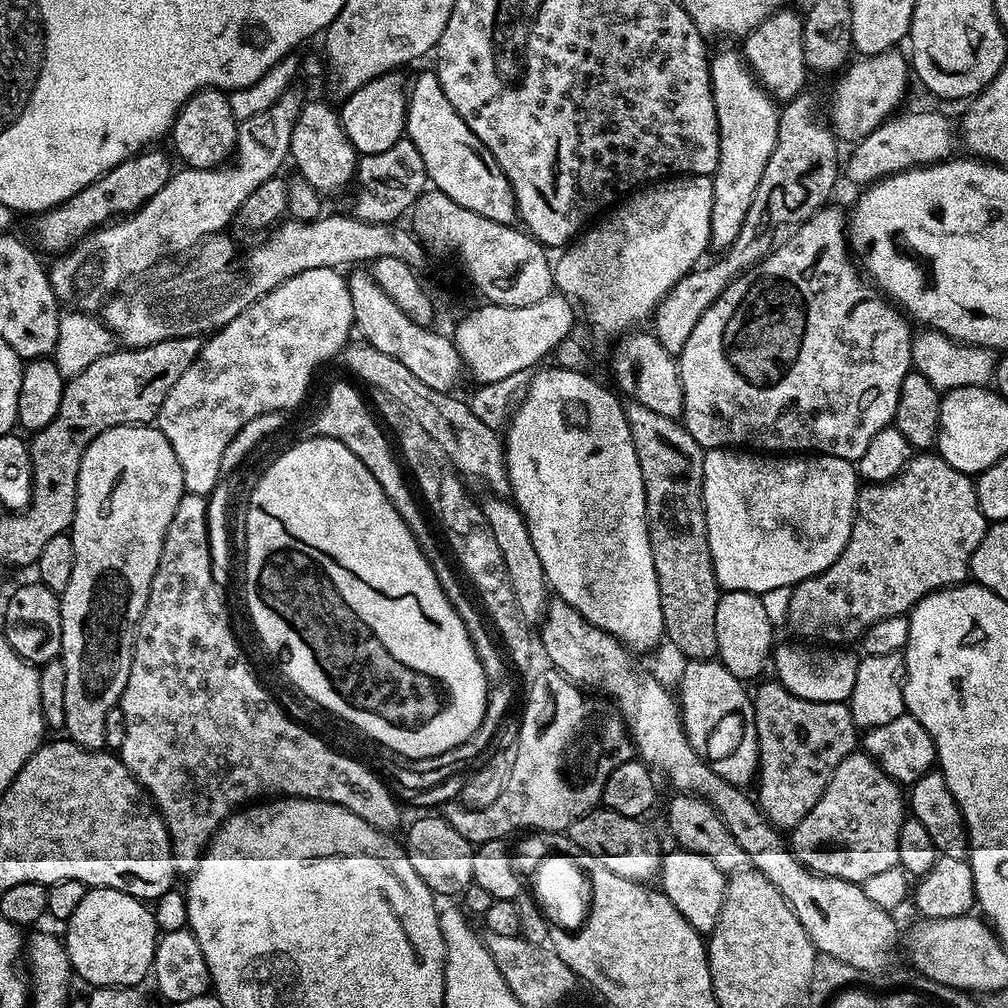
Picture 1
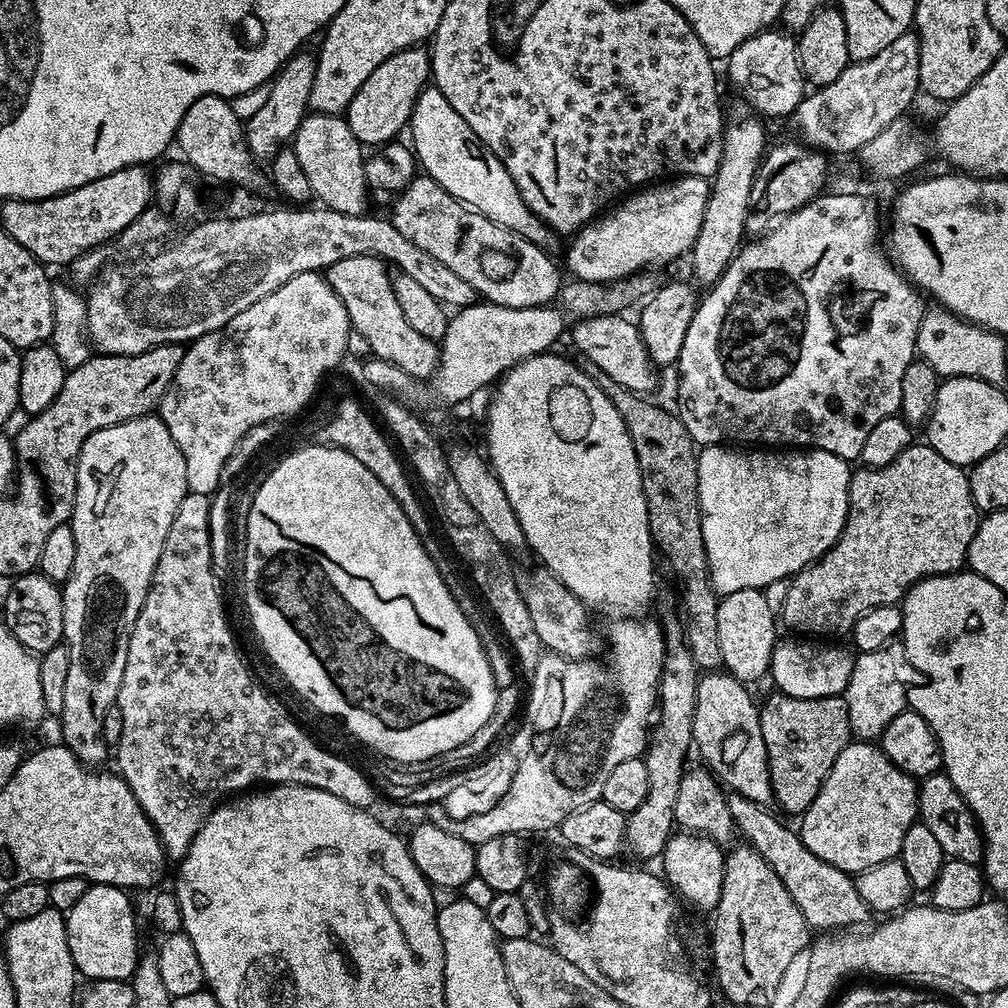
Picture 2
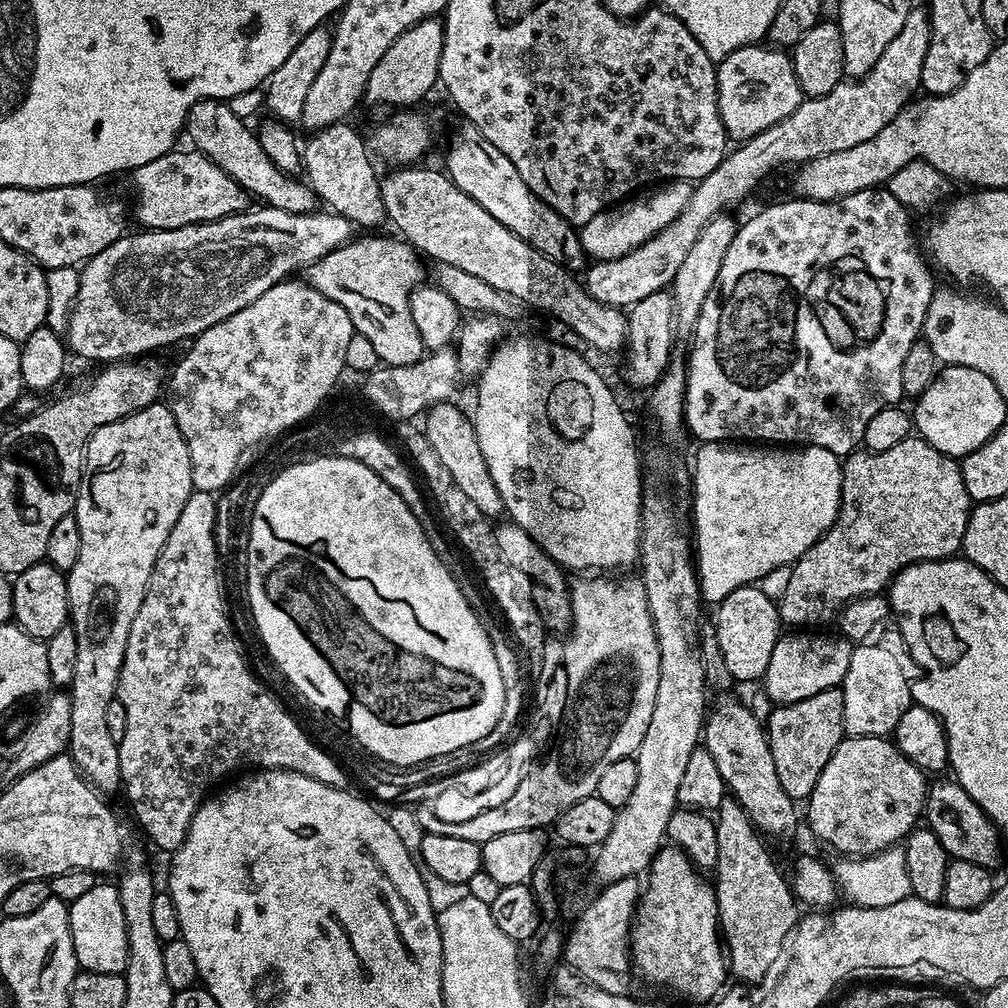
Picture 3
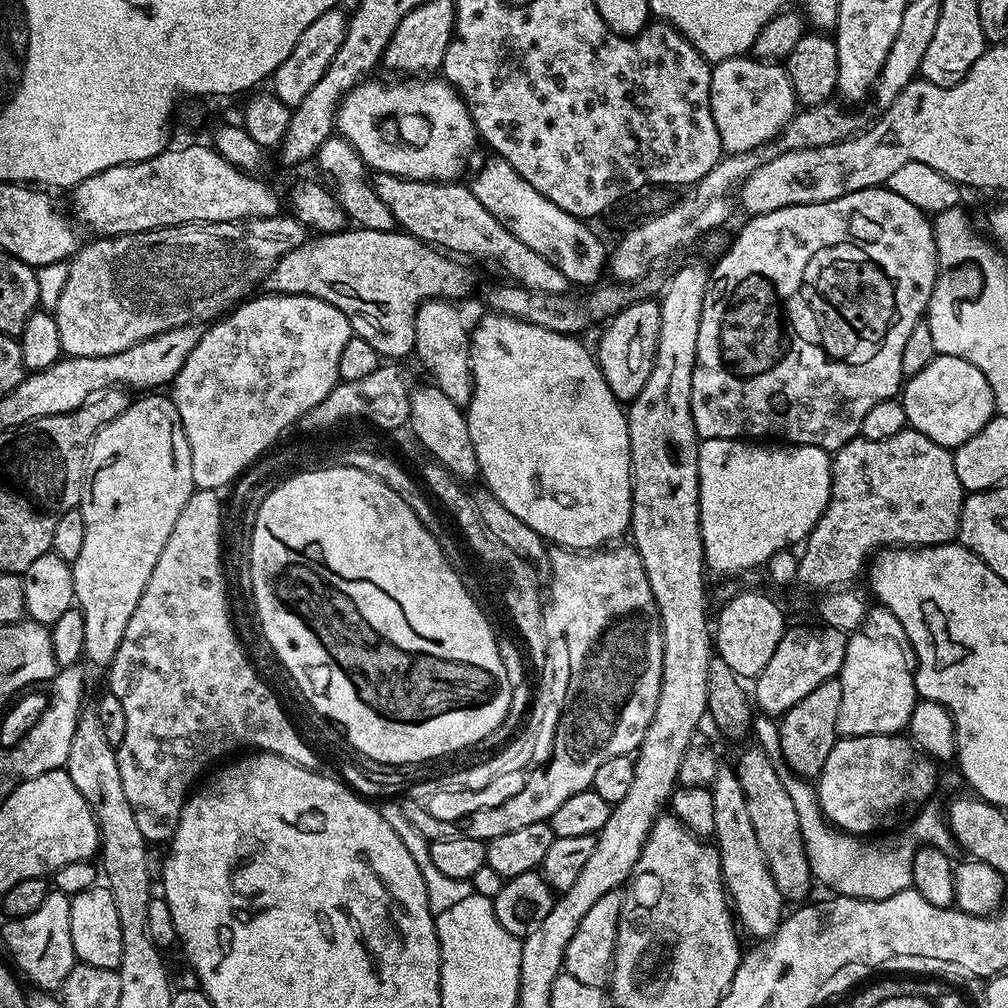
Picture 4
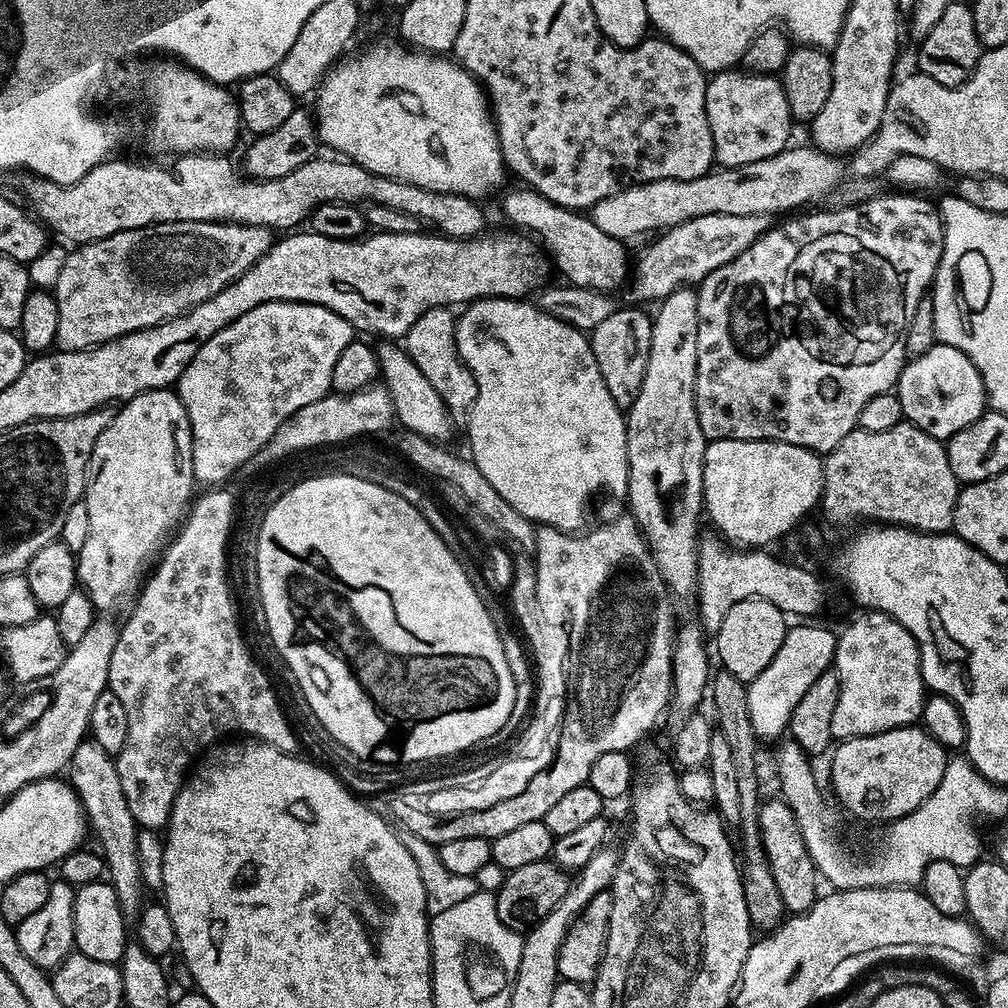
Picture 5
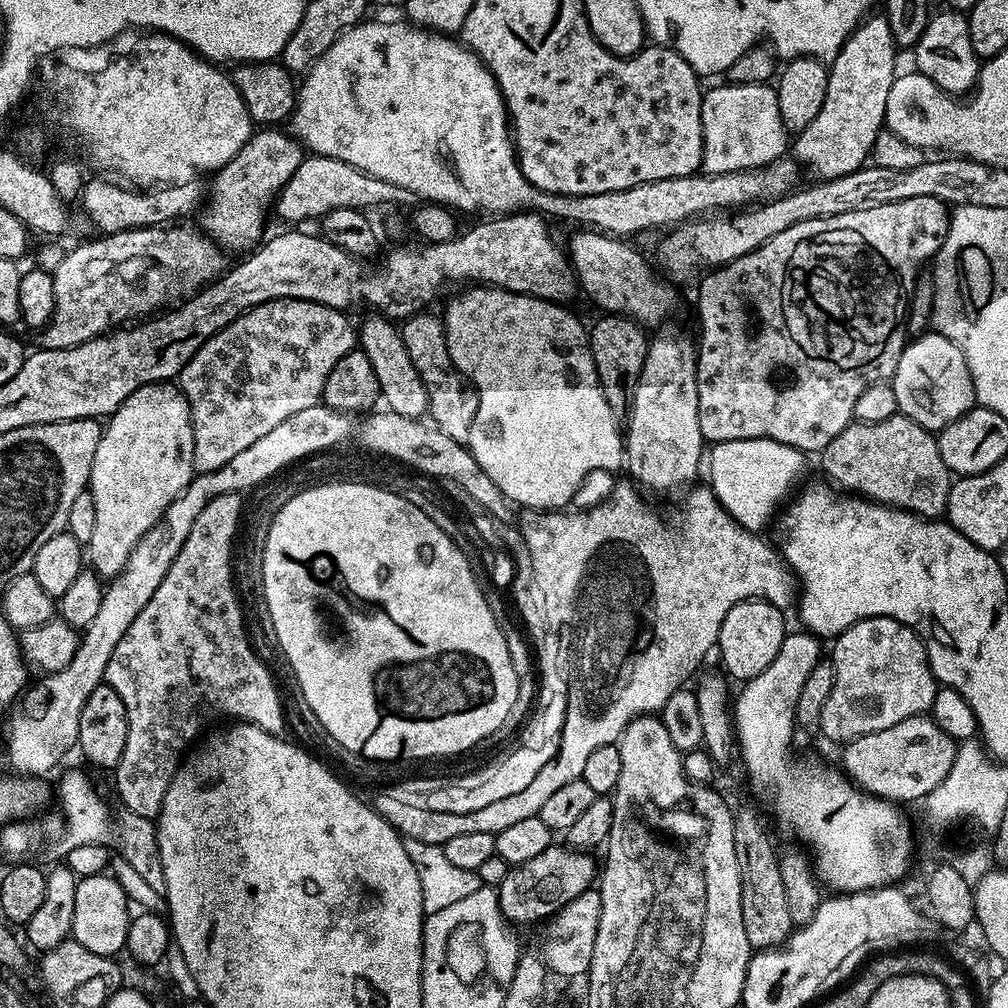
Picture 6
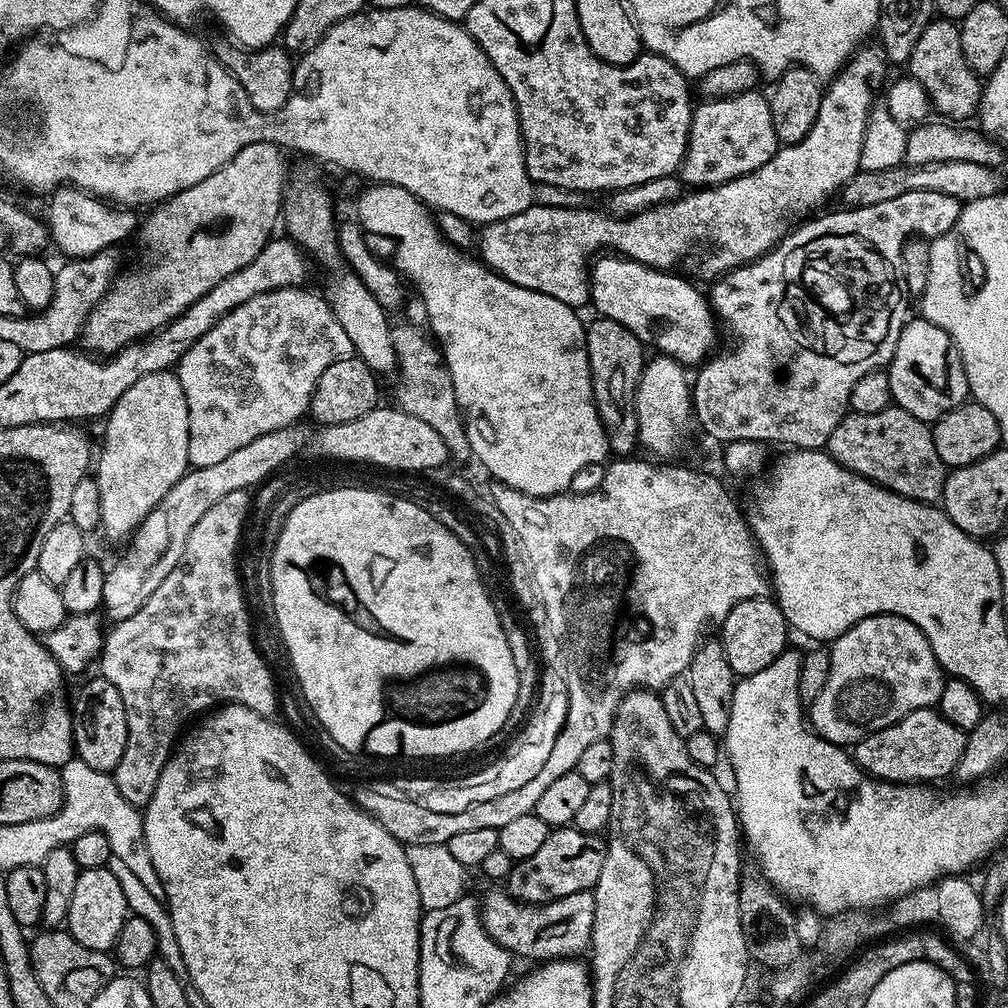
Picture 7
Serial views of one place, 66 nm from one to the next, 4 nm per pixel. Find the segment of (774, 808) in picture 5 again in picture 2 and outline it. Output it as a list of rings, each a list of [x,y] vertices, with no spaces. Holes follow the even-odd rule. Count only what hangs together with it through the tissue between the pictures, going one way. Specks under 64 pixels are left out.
[[[723,670],[701,675],[696,682],[692,742],[713,776],[725,789],[763,806],[773,803],[766,742],[762,742],[760,710],[751,691]]]

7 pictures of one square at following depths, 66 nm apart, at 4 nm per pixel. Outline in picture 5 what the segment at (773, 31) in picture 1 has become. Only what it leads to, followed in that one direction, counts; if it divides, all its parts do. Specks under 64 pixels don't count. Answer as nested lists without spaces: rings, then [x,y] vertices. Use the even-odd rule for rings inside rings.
[[[743,70],[717,72],[706,86],[706,122],[710,122],[710,138],[714,140],[715,163],[720,168],[737,168],[750,162],[762,162],[789,147],[794,121],[786,90],[776,76],[763,76]]]

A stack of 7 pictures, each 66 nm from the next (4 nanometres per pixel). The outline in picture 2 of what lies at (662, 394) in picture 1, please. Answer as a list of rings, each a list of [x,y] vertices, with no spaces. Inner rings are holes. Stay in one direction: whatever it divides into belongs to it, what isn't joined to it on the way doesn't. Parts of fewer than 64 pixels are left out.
[[[627,315],[590,316],[580,318],[571,325],[570,336],[576,339],[576,348],[585,357],[587,363],[598,366],[614,382],[626,386],[632,392],[652,394],[656,388],[657,365],[648,357],[646,346],[642,342],[642,334],[635,323],[627,320]]]

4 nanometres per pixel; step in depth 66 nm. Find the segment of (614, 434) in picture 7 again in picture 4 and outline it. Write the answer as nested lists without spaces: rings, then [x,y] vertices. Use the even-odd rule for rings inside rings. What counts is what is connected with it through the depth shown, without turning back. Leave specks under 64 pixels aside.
[[[652,298],[639,300],[626,306],[617,316],[613,316],[603,325],[602,331],[604,333],[600,336],[600,345],[594,348],[594,355],[596,363],[600,365],[602,374],[606,378],[606,386],[610,386],[616,400],[631,402],[638,394],[642,394],[642,386],[646,386],[646,378],[650,378],[650,370],[654,370],[654,358],[656,357],[661,326],[660,305]]]

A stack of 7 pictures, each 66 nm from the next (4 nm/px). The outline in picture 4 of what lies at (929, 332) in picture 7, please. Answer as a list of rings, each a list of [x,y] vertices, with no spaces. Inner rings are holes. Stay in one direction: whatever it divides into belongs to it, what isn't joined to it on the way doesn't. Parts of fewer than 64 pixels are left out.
[[[936,355],[918,374],[907,377],[902,388],[902,403],[908,427],[926,434],[943,448],[954,450],[966,438],[974,438],[986,422],[997,415],[996,399],[986,382],[986,374],[966,358]]]

